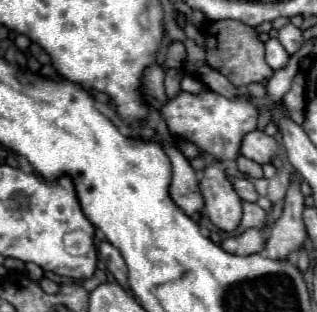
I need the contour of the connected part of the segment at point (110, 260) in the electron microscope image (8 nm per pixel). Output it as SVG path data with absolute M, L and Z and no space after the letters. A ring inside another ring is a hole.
M102 241L102 243L98 245L98 259L104 261L106 269L116 277L116 281L118 281L124 289L128 289L128 277L126 277L128 271L126 271L126 263L124 263L120 251L118 251L114 245L110 245L108 241Z

